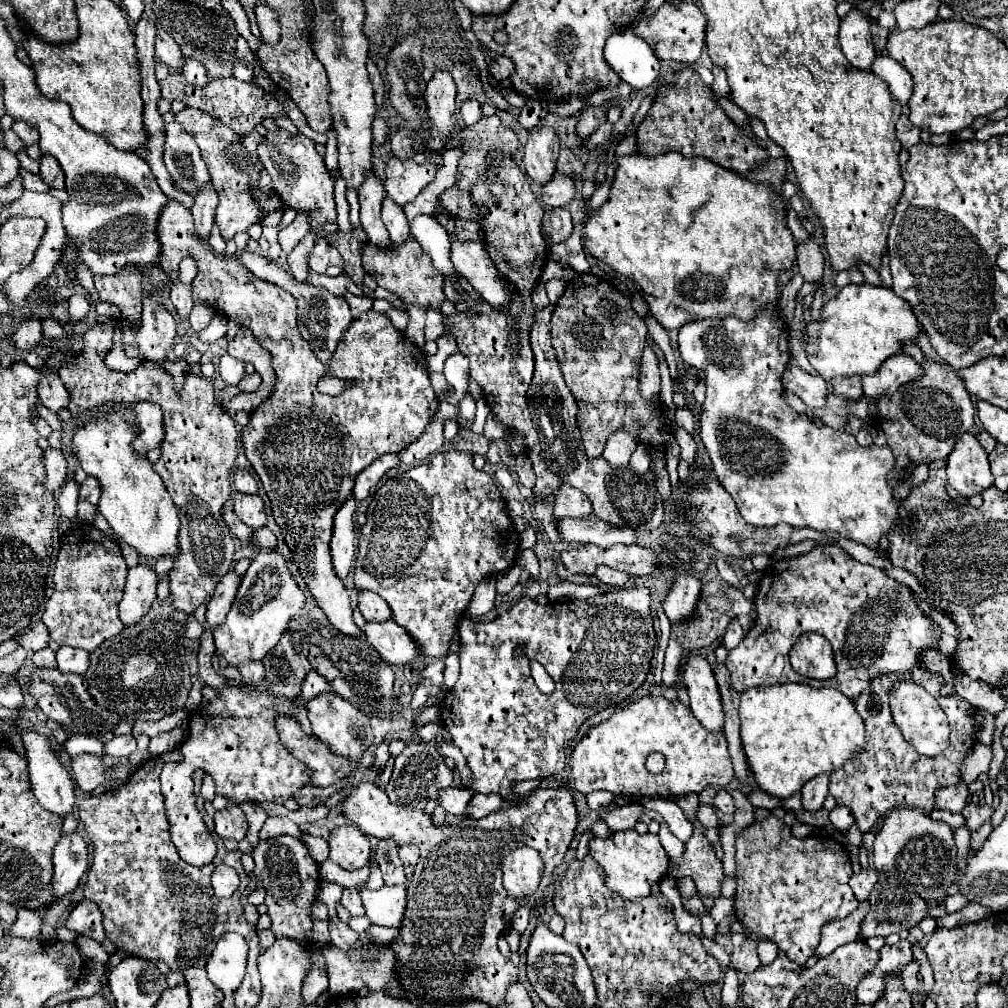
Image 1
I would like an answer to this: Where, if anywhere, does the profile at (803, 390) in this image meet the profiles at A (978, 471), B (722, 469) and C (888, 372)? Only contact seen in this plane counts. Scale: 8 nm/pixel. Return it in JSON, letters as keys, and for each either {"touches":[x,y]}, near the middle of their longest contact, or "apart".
{"A":"apart","B":{"touches":[781,375]},"C":"apart"}

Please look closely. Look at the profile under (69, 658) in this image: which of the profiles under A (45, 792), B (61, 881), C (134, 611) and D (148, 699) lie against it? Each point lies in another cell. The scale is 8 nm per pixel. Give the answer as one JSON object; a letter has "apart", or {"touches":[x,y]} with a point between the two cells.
{"A":"apart","B":"apart","C":"apart","D":{"touches":[88,664]}}

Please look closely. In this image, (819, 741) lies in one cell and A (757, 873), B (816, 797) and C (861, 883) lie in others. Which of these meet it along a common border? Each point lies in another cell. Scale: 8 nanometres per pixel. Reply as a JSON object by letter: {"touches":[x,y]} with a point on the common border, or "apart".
{"A":"apart","B":{"touches":[811,779]},"C":"apart"}

